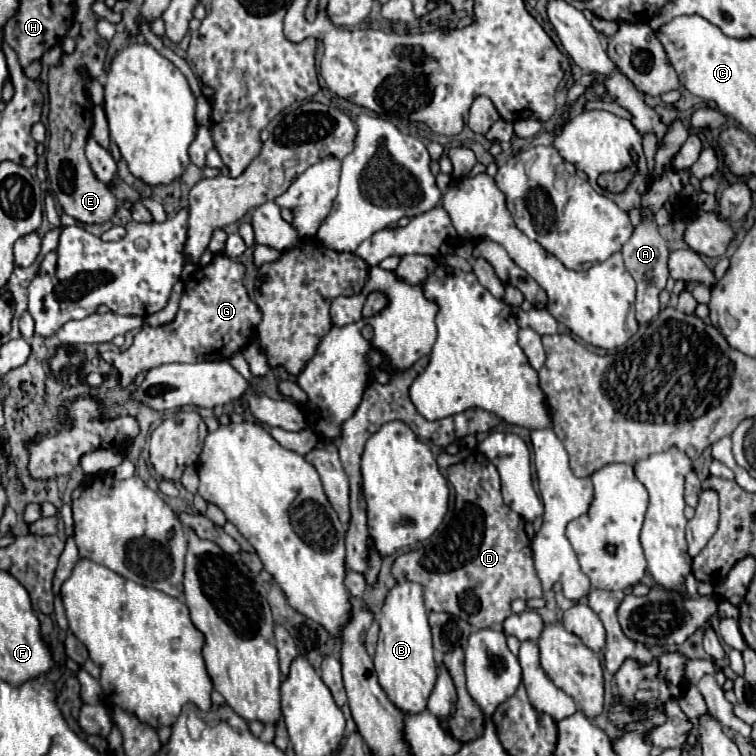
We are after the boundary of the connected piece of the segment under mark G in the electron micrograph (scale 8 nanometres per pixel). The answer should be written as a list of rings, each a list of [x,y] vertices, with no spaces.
[[[216,255],[210,265],[198,267],[184,283],[184,295],[178,315],[172,323],[162,327],[142,327],[128,351],[108,351],[100,357],[120,373],[122,387],[128,385],[138,373],[154,369],[164,363],[198,363],[220,361],[232,353],[244,349],[256,333],[262,313],[256,303],[250,301],[246,287],[242,285],[244,265]]]

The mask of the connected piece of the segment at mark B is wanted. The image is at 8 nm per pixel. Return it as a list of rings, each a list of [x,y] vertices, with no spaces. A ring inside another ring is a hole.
[[[412,581],[396,583],[380,611],[380,637],[376,643],[374,669],[378,683],[388,699],[404,713],[420,713],[426,709],[426,701],[436,683],[436,661],[432,649],[432,633],[428,625],[428,611],[424,607],[424,587]]]

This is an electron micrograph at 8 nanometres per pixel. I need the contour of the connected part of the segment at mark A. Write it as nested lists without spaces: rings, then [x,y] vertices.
[[[652,217],[644,219],[634,229],[634,235],[622,247],[622,257],[624,257],[624,265],[626,265],[628,273],[634,277],[634,281],[638,285],[638,291],[636,291],[636,321],[638,323],[648,323],[660,311],[658,295],[664,291],[666,281],[668,281],[668,265],[666,265],[668,249],[666,249],[664,239],[660,237],[658,227],[656,227]]]

